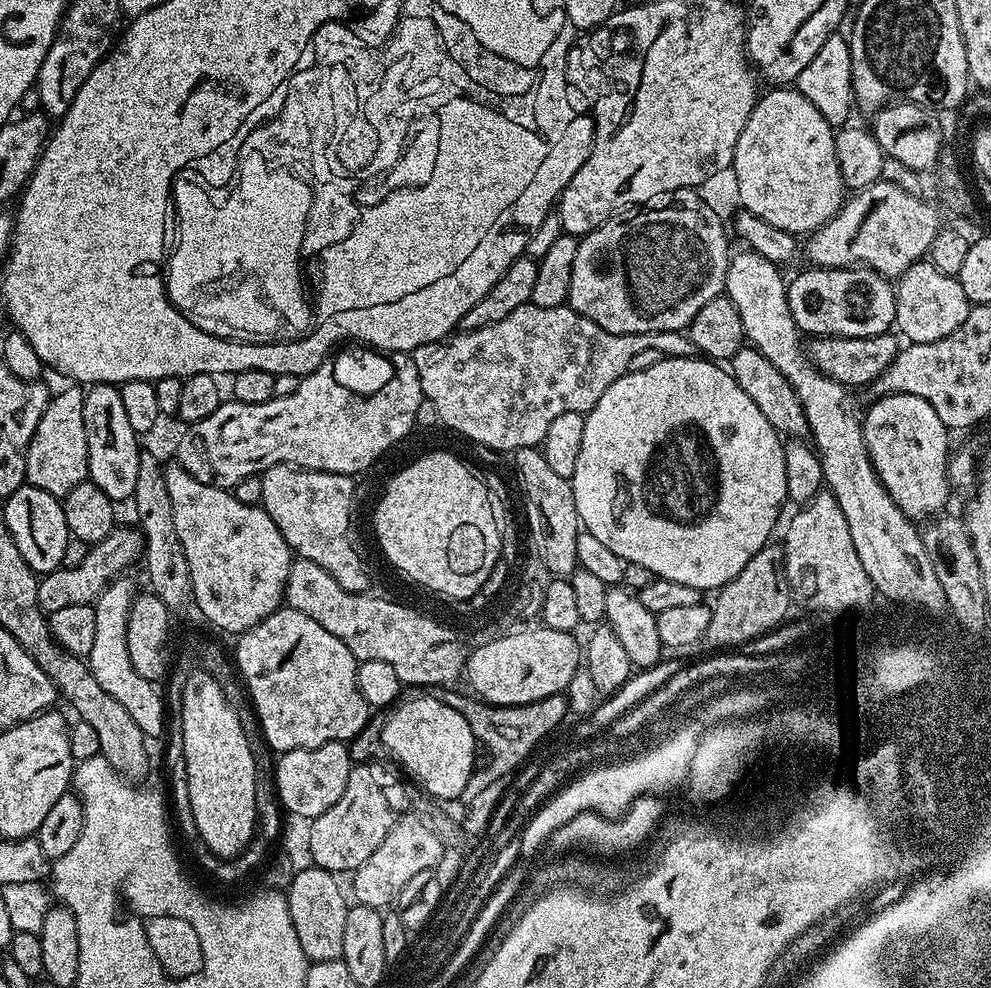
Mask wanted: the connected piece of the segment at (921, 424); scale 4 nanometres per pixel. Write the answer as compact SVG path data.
M894 394L871 401L872 409L863 413L864 441L868 457L890 498L913 522L927 521L943 513L948 504L948 436L950 429L934 414L926 398L914 394Z

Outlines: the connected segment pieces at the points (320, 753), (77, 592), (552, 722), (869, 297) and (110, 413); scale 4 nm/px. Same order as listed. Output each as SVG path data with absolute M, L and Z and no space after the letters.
M339 740L317 748L299 748L283 753L274 764L276 794L280 797L283 811L301 816L304 822L312 821L318 814L326 814L326 810L342 798L352 765L347 743Z
M117 526L111 534L102 538L102 542L89 547L86 558L78 562L78 566L65 568L63 566L54 572L47 573L38 583L38 603L40 610L51 614L62 610L71 604L92 604L106 590L111 581L117 579L136 559L141 559L144 549L144 537L135 527L123 528Z
M433 685L430 694L439 701L446 702L452 709L458 710L464 718L467 725L470 726L471 733L474 734L477 745L481 748L483 756L480 763L473 765L470 778L467 779L466 787L462 790L462 794L458 798L461 805L466 805L475 799L483 789L487 788L492 782L500 778L506 778L509 773L518 765L520 765L528 756L528 754L550 733L552 733L568 716L567 697L562 694L551 695L550 698L540 699L538 702L516 705L494 705L488 701L483 701L479 697L467 694L458 694L456 691L441 685Z
M815 266L805 267L805 272L800 272L796 277L787 281L788 285L788 305L790 306L790 314L794 318L797 328L801 333L807 334L809 337L817 336L853 336L854 338L866 338L874 334L882 334L889 331L896 322L896 290L893 281L889 277L878 274L873 268L867 266L853 266L851 268L817 268Z
M93 384L84 393L84 421L86 422L86 442L88 443L88 474L91 483L98 486L98 490L102 490L102 494L106 494L110 497L113 502L121 502L120 500L125 500L125 502L131 501L132 495L134 494L134 488L137 485L137 475L138 475L138 464L139 456L142 451L142 445L139 444L138 434L134 430L134 426L130 426L130 422L126 419L126 409L122 407L122 394L120 393L119 387L115 384Z

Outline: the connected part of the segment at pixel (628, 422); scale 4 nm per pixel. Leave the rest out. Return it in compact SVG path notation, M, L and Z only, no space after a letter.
M673 356L662 358L650 370L628 372L598 402L589 410L584 418L582 430L582 450L578 454L578 466L574 466L572 475L572 489L574 490L574 506L580 515L583 531L594 534L595 538L612 550L623 562L646 566L653 577L670 582L682 582L686 586L694 586L701 590L719 590L729 584L762 550L764 545L773 539L772 527L780 516L784 504L788 500L786 494L786 462L782 458L782 440L774 434L770 422L762 418L756 411L754 402L732 379L731 371L719 372L721 365L707 358L693 358L692 356Z

